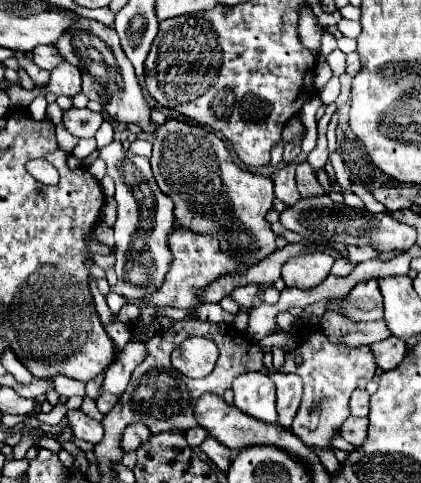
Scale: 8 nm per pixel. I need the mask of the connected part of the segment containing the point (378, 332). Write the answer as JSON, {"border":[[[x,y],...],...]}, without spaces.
{"border":[[[325,313],[319,327],[325,333],[325,337],[329,337],[331,343],[343,343],[347,347],[369,345],[391,337],[383,319],[373,323],[353,323],[339,313]]]}

